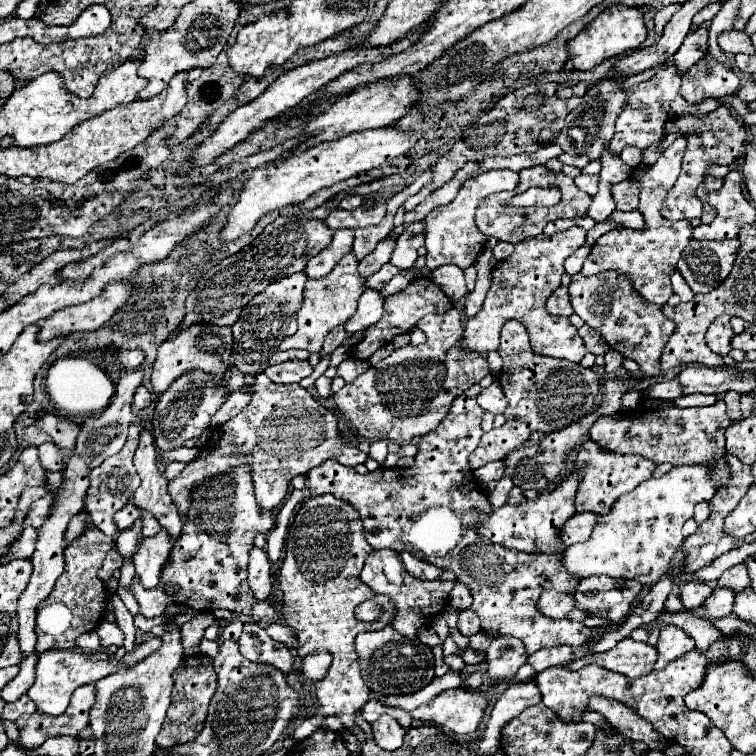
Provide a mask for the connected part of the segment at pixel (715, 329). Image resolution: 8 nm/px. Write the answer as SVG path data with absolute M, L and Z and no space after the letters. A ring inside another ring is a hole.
M719 316L707 330L705 334L705 342L707 346L721 356L727 356L731 350L731 338L733 338L733 330L729 326L729 316Z

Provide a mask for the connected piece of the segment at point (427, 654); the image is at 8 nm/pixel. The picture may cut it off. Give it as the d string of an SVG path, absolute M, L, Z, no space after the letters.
M391 626L375 632L361 632L355 638L355 650L359 654L361 676L375 696L411 694L429 684L429 680L433 680L435 660L431 650L417 640L405 640L405 636L393 632Z

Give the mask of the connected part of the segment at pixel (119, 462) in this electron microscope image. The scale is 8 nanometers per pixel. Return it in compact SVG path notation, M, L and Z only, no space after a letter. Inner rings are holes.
M131 426L129 428L129 436L127 436L127 442L125 446L121 448L119 454L113 454L109 456L101 466L93 468L93 472L89 474L91 478L91 486L87 490L87 498L85 498L85 510L89 512L93 524L105 532L107 536L117 536L119 534L119 528L113 520L115 512L119 512L133 496L133 492L137 490L139 486L139 476L137 476L137 470L133 466L133 454L137 450L137 444L139 444L139 426Z

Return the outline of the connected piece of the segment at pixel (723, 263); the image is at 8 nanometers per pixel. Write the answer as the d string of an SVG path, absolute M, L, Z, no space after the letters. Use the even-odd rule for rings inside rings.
M737 238L723 242L691 240L689 248L685 248L681 260L677 262L677 270L695 294L707 294L717 288L731 272L737 248Z

